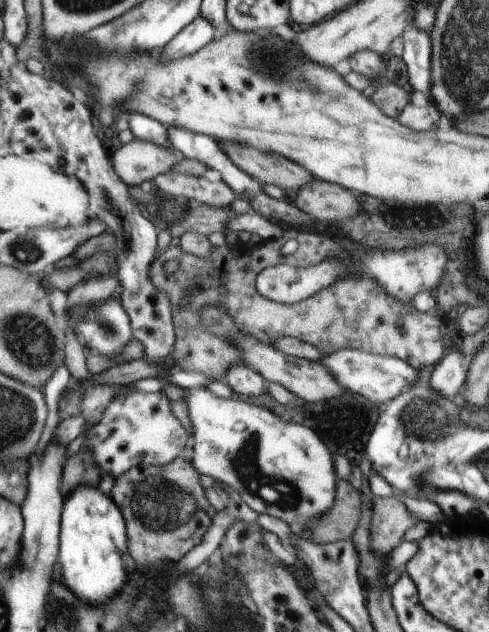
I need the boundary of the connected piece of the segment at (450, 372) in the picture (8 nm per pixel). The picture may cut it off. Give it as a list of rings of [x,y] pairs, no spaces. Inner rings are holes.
[[[446,353],[442,360],[434,365],[428,386],[446,399],[453,399],[462,390],[466,368],[460,353]]]

